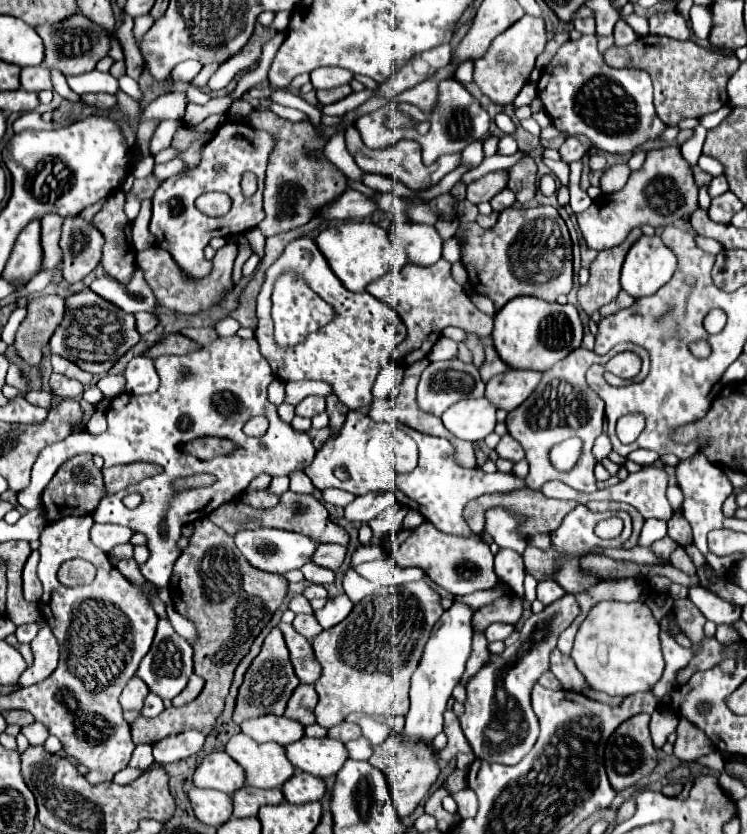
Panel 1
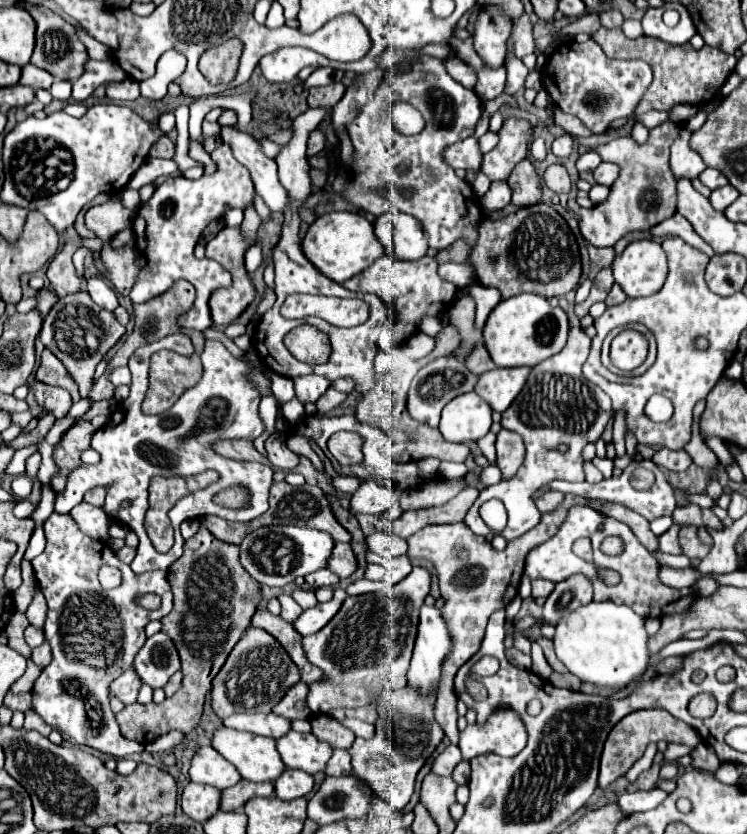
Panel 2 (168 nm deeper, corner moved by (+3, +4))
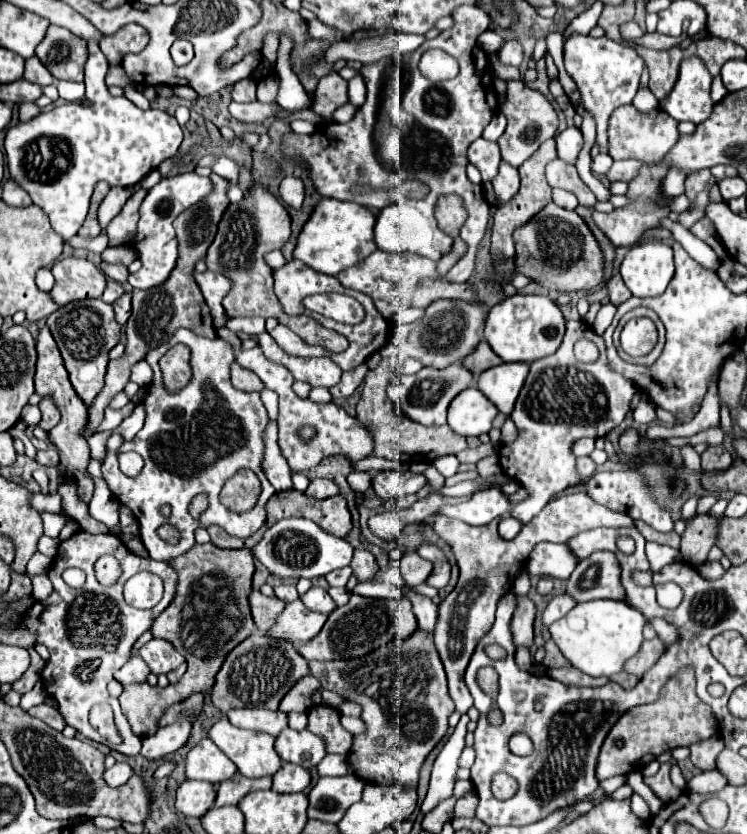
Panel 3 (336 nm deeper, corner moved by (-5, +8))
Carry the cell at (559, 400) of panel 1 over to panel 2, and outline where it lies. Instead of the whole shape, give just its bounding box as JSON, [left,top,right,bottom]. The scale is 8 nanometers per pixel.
[464,327,612,541]

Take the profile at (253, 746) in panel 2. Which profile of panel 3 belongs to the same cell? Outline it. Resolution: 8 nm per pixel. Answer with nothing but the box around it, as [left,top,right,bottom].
[208,717,282,777]

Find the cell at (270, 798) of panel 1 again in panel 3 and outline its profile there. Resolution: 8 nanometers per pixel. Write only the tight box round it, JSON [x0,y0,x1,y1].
[216,773,272,807]

